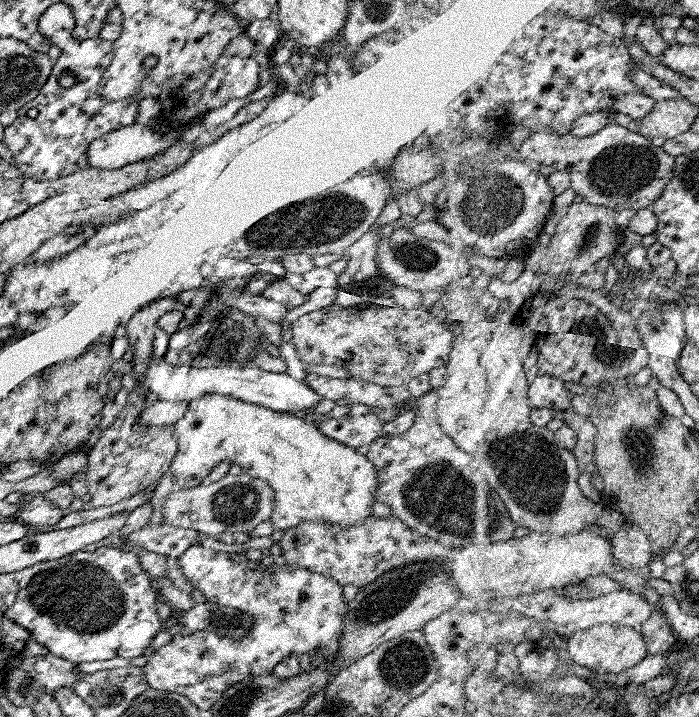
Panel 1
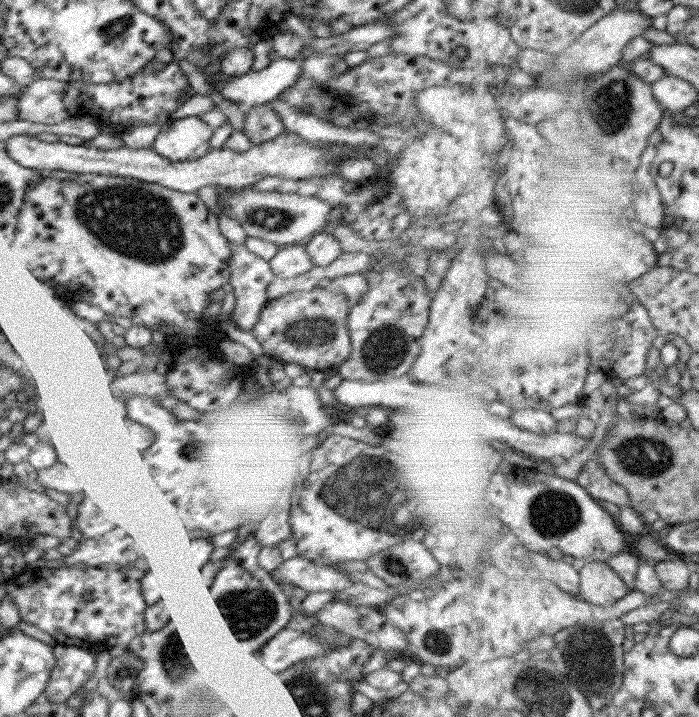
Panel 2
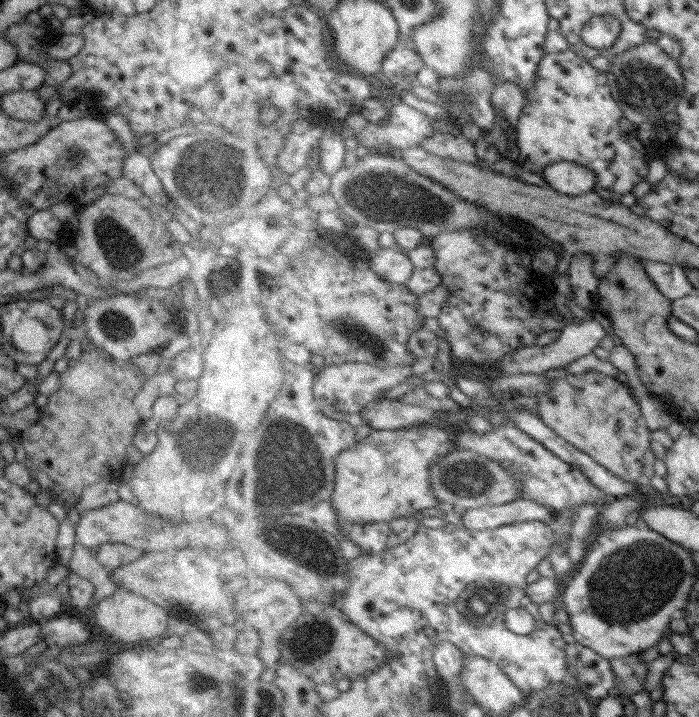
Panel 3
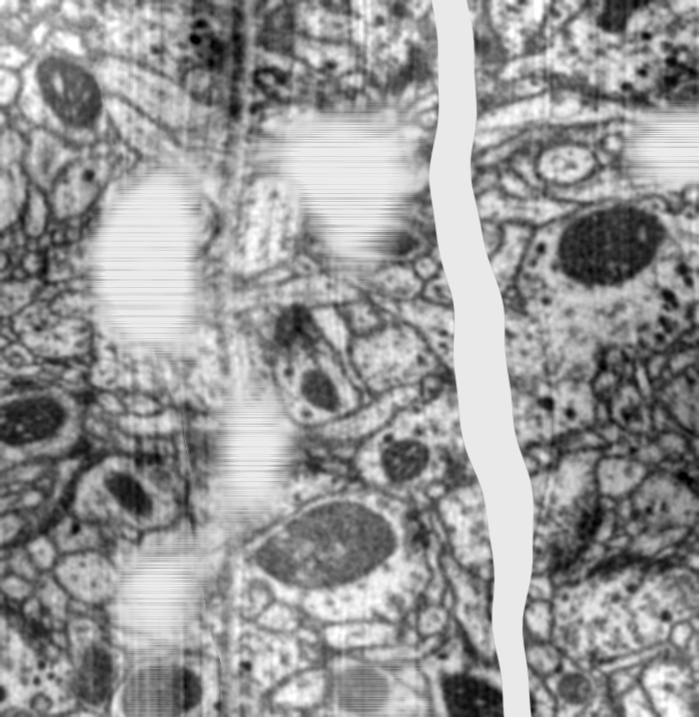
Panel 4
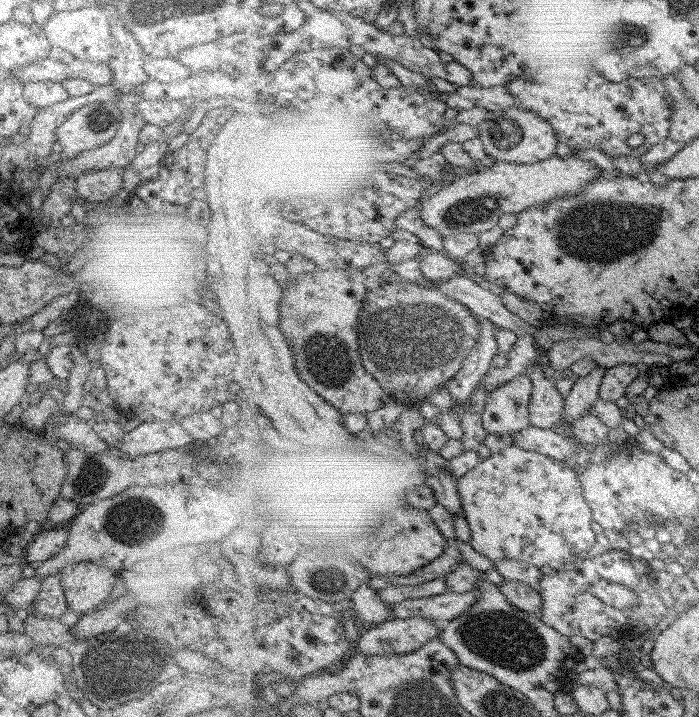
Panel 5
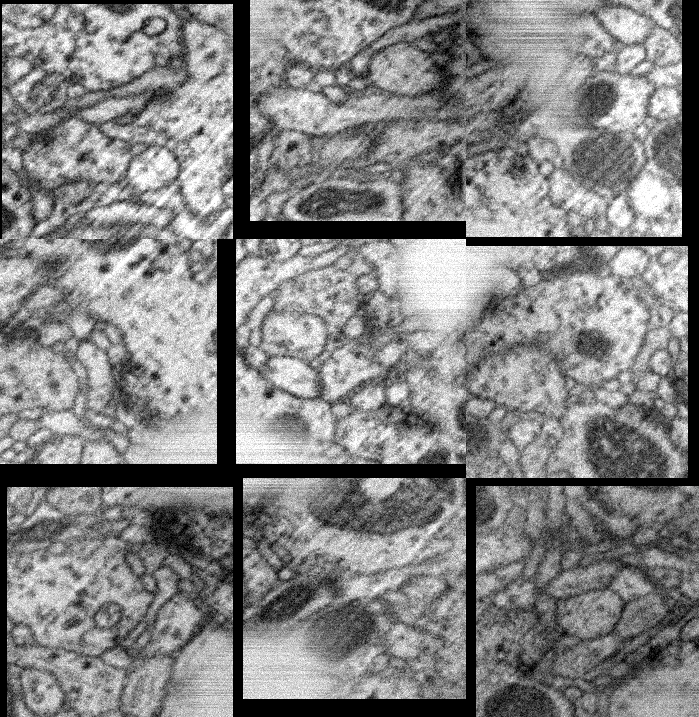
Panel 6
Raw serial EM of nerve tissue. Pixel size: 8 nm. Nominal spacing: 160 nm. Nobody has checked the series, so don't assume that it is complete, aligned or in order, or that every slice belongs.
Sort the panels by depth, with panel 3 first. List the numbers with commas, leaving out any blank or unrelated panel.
3, 1, 6, 4, 2, 5

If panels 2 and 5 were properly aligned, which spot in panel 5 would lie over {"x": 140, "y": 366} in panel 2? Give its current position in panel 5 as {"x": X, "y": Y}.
{"x": 577, "y": 383}

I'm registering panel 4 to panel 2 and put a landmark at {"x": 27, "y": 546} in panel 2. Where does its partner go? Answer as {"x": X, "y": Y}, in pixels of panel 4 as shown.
{"x": 661, "y": 542}

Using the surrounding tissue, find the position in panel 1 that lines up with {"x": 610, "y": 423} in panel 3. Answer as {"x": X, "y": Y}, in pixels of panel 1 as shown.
{"x": 121, "y": 455}

